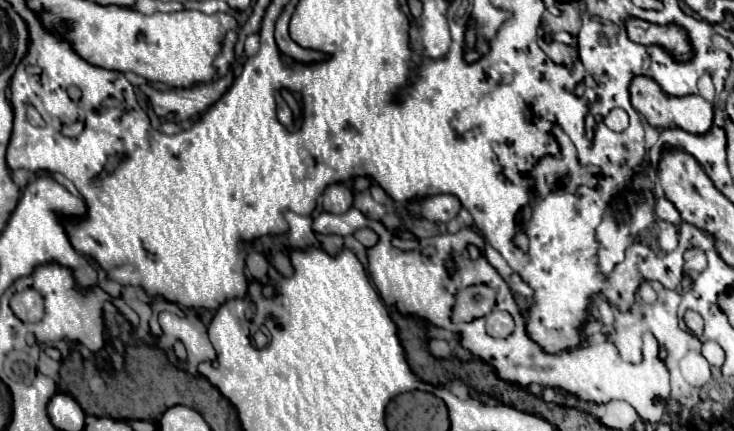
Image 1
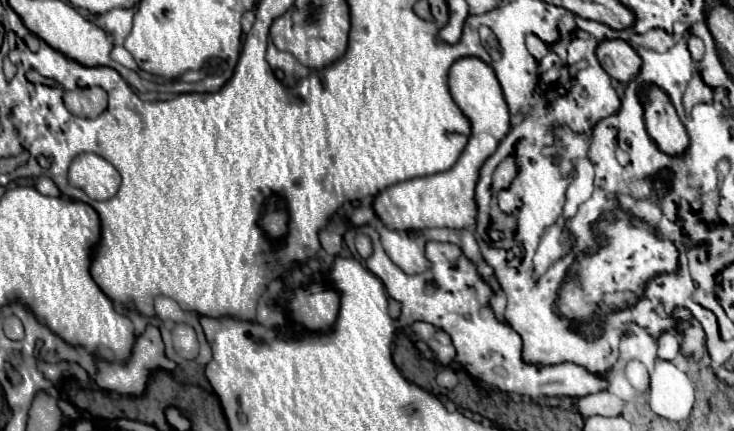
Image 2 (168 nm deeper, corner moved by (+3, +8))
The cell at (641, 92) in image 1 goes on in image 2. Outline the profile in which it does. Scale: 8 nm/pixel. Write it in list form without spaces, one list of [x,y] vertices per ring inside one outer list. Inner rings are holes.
[[[621,39],[603,41],[597,47],[597,59],[601,61],[601,67],[611,75],[611,79],[623,85],[633,81],[641,71],[641,57],[629,43]]]

